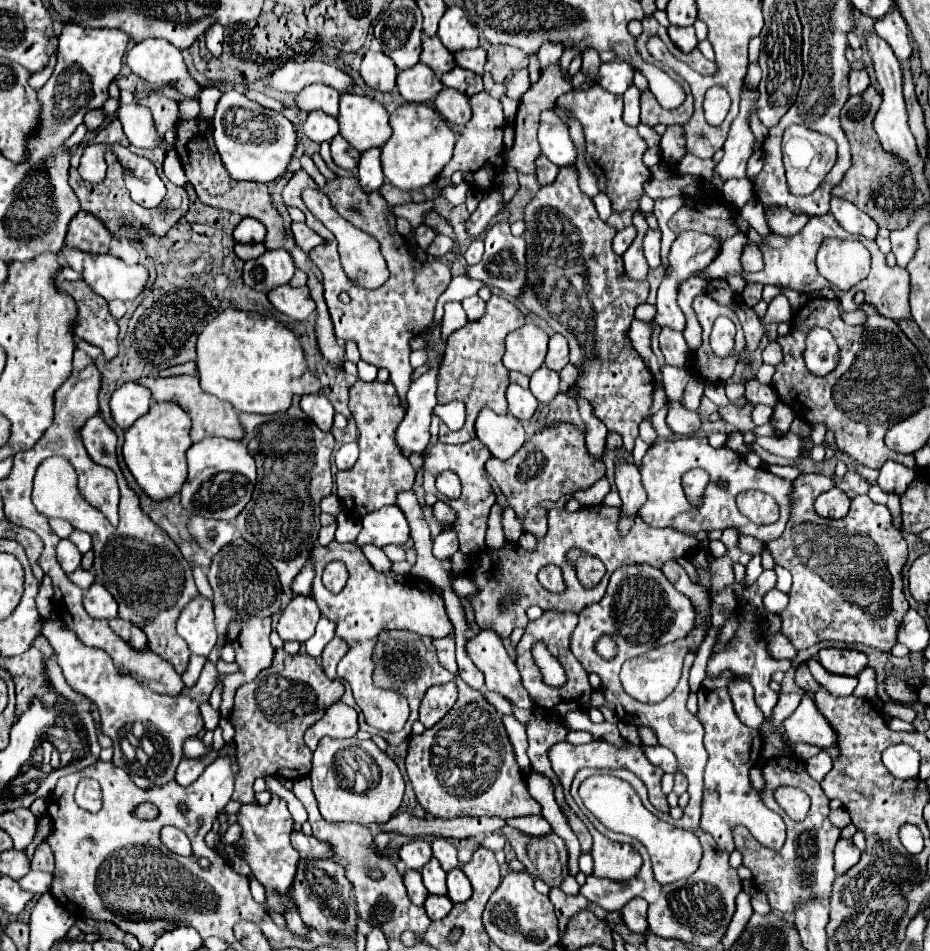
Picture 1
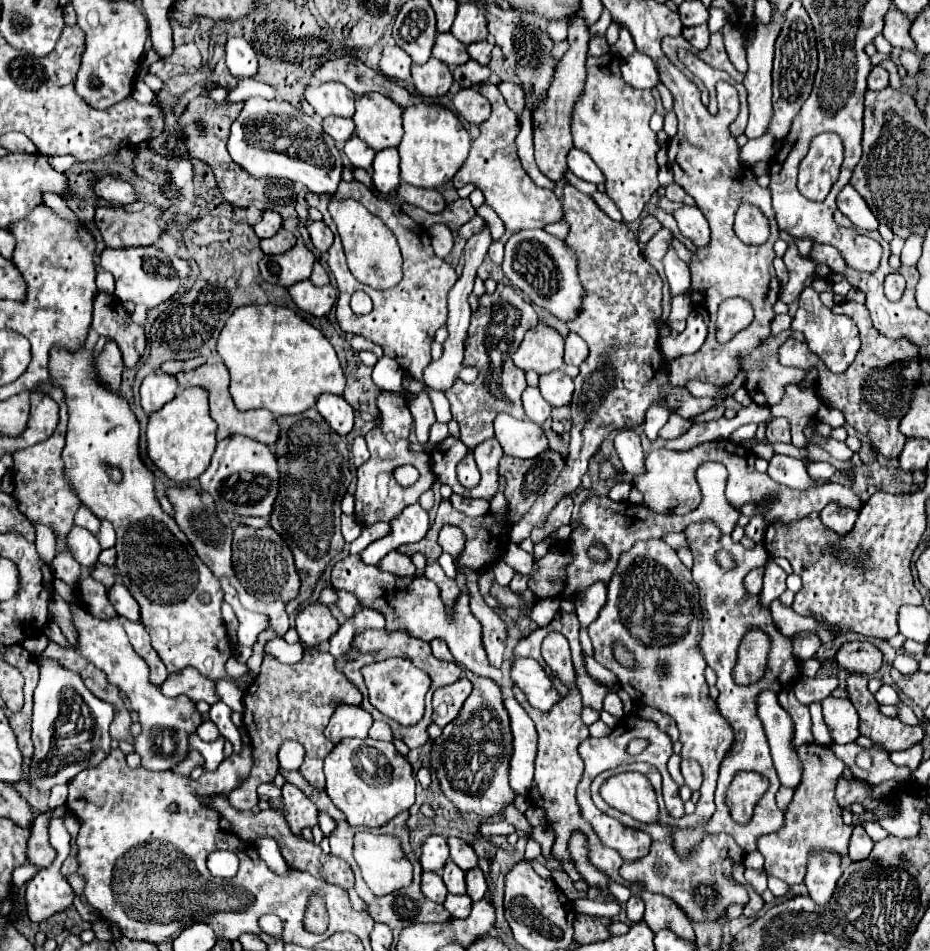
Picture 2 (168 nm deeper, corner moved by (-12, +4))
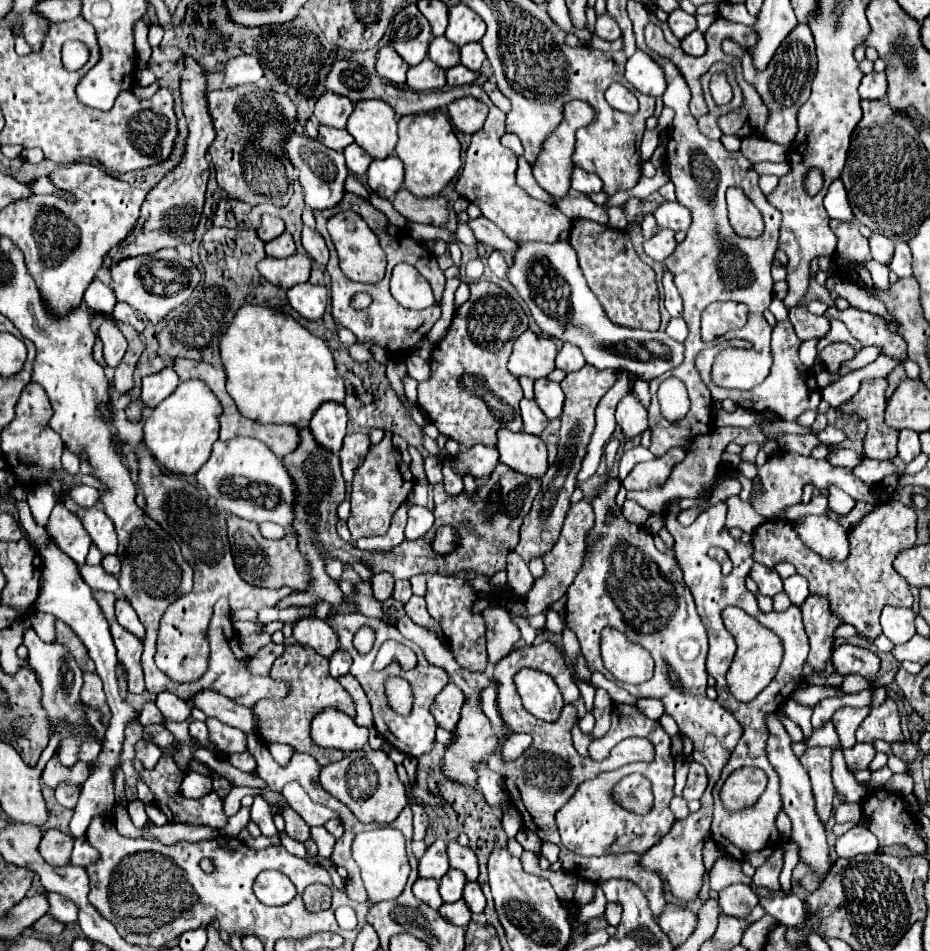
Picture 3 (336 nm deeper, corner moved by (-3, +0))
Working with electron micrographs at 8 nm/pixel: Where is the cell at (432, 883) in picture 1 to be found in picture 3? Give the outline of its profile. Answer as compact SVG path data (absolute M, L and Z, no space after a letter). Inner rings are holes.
M448 870L440 880L440 896L444 902L456 902L462 898L462 888L466 884L466 876L460 870Z

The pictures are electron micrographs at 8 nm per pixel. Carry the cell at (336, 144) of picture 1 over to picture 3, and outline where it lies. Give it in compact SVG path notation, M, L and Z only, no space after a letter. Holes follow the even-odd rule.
M350 144L344 148L344 156L346 156L346 166L354 176L362 176L366 174L372 158L358 146L358 144Z

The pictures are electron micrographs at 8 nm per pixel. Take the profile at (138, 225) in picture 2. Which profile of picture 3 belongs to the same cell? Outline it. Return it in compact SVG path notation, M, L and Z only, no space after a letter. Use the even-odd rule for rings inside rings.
M190 56L186 58L186 70L182 72L180 94L182 94L182 110L184 110L186 124L188 124L188 138L184 144L182 160L172 172L168 172L160 180L160 184L154 190L148 192L148 196L142 204L138 224L134 228L134 232L138 232L138 236L128 244L116 246L114 260L120 260L124 256L154 254L160 248L176 248L178 244L190 244L194 240L194 230L196 230L200 214L202 214L204 192L206 192L206 182L208 182L208 174L210 174L210 170L208 170L210 166L206 162L206 148L214 140L214 128L212 128L210 114L208 114L208 104L204 100L204 94L206 94L204 70Z

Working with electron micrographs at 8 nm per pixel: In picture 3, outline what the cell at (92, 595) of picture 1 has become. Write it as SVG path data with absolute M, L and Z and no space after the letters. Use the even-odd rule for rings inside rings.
M116 594L116 620L120 626L124 626L126 630L130 630L132 634L136 634L138 638L144 638L144 626L140 624L132 604L124 598L124 594Z

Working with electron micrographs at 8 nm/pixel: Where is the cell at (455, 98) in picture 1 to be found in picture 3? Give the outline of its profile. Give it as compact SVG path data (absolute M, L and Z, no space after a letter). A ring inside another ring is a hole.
M464 96L448 104L448 114L452 124L460 132L474 134L484 126L484 120L488 116L488 106L484 106L480 100L472 96Z

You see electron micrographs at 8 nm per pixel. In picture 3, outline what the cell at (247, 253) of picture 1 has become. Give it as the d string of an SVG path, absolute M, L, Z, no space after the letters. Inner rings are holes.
M288 232L280 234L276 240L270 240L266 244L266 256L272 256L272 258L288 258L296 252L296 246L294 246L294 240Z

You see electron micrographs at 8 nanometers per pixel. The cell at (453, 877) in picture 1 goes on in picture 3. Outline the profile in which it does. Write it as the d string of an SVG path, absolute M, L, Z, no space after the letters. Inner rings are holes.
M466 882L464 886L464 896L462 900L466 902L466 906L476 914L476 912L482 912L484 906L486 906L486 898L478 886L478 882Z

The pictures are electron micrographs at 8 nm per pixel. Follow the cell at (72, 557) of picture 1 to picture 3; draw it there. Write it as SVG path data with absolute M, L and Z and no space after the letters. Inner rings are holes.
M64 504L54 506L50 520L46 524L46 532L52 538L52 542L76 564L82 564L86 560L90 536L88 532L84 532L82 522L76 520L76 516Z

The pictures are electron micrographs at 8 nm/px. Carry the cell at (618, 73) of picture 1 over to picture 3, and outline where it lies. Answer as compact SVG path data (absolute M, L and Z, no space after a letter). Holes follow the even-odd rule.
M636 50L632 58L626 62L626 80L642 94L650 96L662 96L664 94L664 72L658 68L658 64L646 54Z

